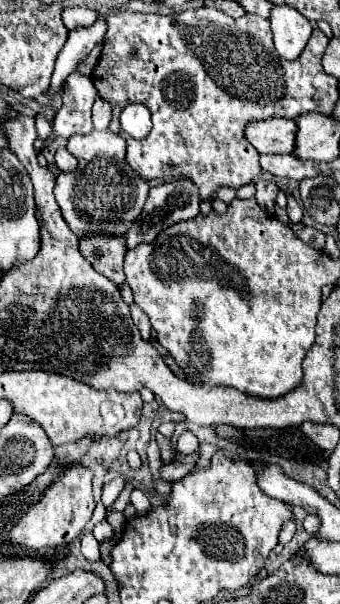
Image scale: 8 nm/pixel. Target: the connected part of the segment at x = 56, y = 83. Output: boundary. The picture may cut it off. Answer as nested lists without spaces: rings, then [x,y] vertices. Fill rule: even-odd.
[[[106,18],[96,20],[88,28],[70,30],[68,42],[62,48],[62,52],[58,54],[58,60],[56,60],[56,68],[54,68],[54,74],[52,74],[52,84],[48,88],[48,94],[54,94],[66,82],[66,78],[76,70],[76,64],[82,62],[90,54],[90,50],[104,40],[106,30],[108,30]]]

